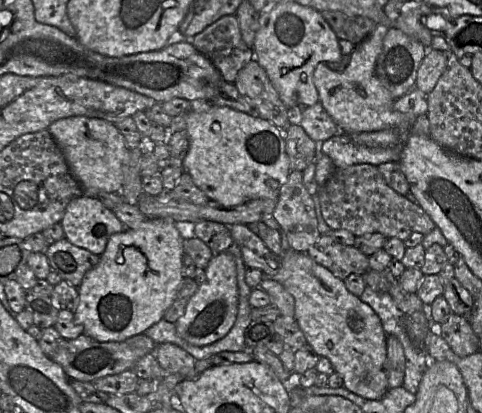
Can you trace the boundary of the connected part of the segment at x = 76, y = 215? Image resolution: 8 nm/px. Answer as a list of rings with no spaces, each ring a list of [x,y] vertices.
[[[90,195],[72,200],[60,224],[70,243],[98,256],[104,253],[112,235],[128,229],[112,210]]]

